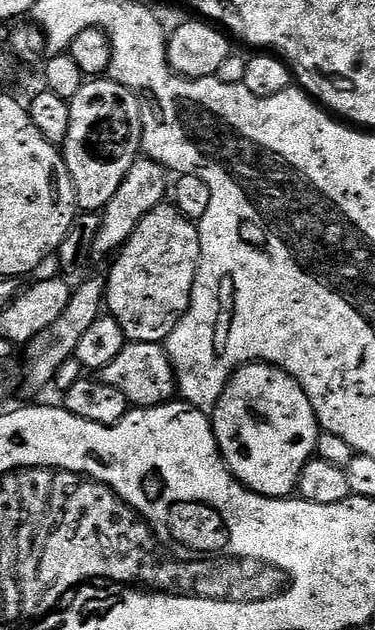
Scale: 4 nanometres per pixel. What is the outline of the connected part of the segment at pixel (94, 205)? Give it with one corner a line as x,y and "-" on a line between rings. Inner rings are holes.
87,79
84,80
81,91
77,91
77,95
71,101
71,110
69,111
69,135
65,139
65,143
61,147
63,162
67,164
69,175
73,179
73,187
75,188
75,204
83,211
101,211
109,203
109,199
113,199
113,195
117,195
117,187
121,187
121,183
125,179
125,175
129,175
129,171
133,167
133,163
138,161
141,156
141,146
143,143
143,110
141,108
140,98
133,91
129,91
125,87
121,87
121,83
110,79

